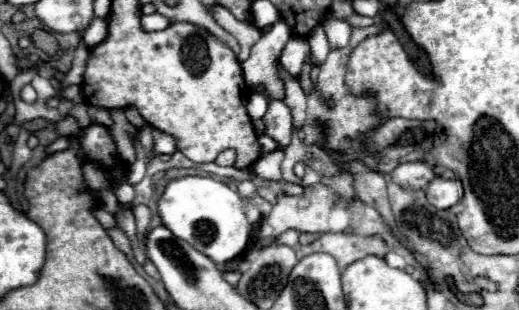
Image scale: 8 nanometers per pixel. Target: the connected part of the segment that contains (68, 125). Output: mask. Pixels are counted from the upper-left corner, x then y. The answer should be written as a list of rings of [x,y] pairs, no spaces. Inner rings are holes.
[[[64,118],[64,120],[60,120],[58,126],[56,126],[56,130],[58,130],[60,136],[78,136],[78,134],[82,132],[80,126],[78,126],[78,122],[76,122],[74,118]]]

